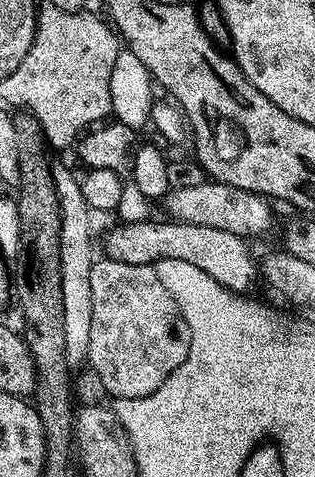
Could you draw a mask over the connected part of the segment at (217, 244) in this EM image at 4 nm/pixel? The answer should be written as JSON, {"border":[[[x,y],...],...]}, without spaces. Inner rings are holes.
{"border":[[[133,221],[111,230],[105,237],[104,256],[119,263],[151,266],[156,266],[159,259],[187,259],[189,263],[195,263],[199,271],[207,271],[211,279],[239,294],[244,294],[248,290],[245,288],[256,277],[258,279],[259,269],[255,261],[253,265],[253,257],[245,246],[248,245],[246,238],[231,231],[219,231],[219,227],[199,227],[165,221],[158,225],[153,221]]]}

